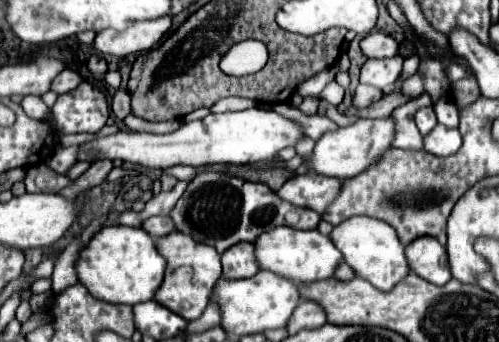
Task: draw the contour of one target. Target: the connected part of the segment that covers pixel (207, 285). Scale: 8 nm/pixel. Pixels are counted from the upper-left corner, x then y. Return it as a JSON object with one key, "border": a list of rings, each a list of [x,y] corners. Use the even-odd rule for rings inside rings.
{"border":[[[172,232],[170,236],[158,238],[156,240],[162,256],[166,258],[168,266],[166,266],[166,276],[162,286],[158,288],[154,300],[158,300],[162,306],[166,306],[168,310],[180,314],[184,320],[198,320],[204,312],[204,308],[210,302],[212,290],[218,282],[218,278],[222,276],[222,264],[220,264],[220,254],[216,252],[214,246],[202,244],[192,240],[186,234],[180,232]]]}

